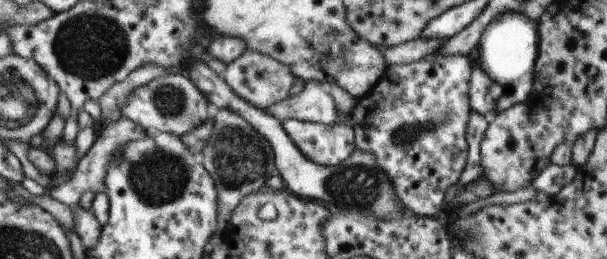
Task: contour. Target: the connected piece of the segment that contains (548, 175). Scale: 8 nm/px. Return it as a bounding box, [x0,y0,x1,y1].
[529,162,576,197]

